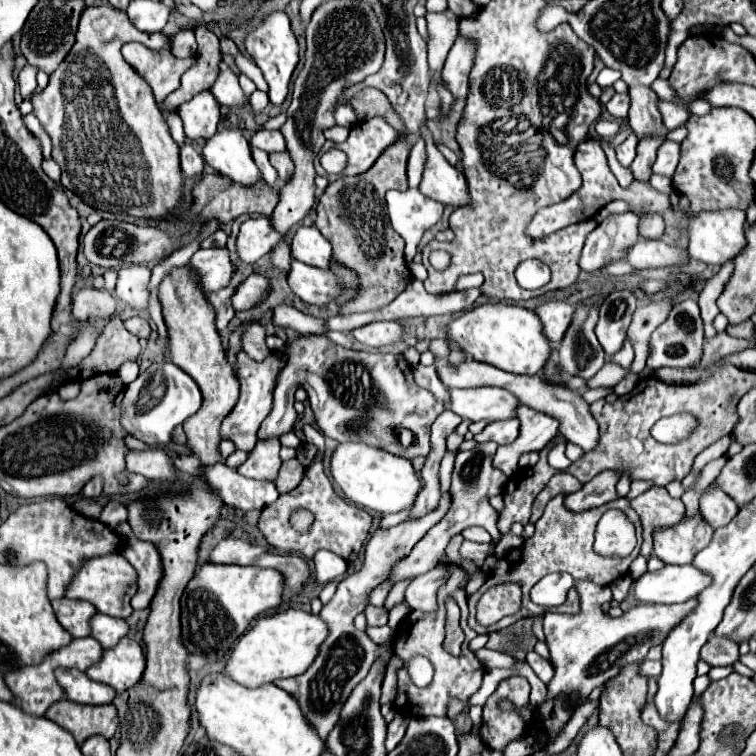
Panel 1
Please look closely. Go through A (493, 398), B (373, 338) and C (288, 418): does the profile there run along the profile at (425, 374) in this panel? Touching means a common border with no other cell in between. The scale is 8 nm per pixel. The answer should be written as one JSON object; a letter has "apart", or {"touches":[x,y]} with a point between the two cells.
{"A":{"touches":[448,397]},"B":"apart","C":{"touches":[426,390]}}

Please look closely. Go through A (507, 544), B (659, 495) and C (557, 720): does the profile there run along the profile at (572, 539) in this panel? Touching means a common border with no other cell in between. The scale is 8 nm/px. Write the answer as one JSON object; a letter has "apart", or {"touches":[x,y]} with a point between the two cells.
{"A":{"touches":[512,549]},"B":{"touches":[632,507]},"C":{"touches":[592,582]}}

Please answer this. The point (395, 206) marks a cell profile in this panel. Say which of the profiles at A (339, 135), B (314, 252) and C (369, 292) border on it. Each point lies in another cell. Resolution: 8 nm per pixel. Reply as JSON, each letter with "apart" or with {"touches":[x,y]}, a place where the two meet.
{"A":"apart","B":"apart","C":{"touches":[391,224]}}

